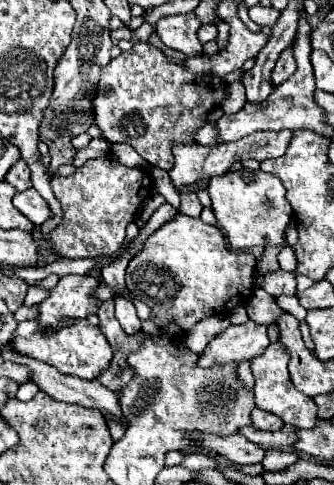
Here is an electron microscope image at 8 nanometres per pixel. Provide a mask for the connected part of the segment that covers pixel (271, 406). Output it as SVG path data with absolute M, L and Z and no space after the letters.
M274 342L270 344L262 356L250 360L250 368L252 368L252 374L256 378L256 386L254 386L254 398L256 398L256 406L270 412L270 414L276 414L278 418L282 418L284 424L290 424L290 426L296 426L296 428L310 428L314 426L316 422L316 404L312 398L304 396L302 392L298 392L288 376L288 354L284 350L282 344Z

